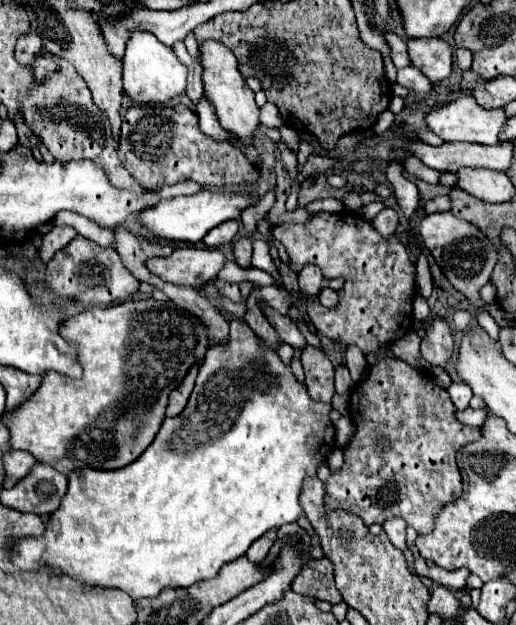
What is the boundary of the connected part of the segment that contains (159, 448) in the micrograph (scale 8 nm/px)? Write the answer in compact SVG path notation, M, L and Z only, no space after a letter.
M238 319L232 321L230 339L222 343L222 347L212 347L206 353L206 359L198 371L196 385L186 409L178 417L166 419L162 423L154 443L134 463L130 463L130 467L122 467L118 471L94 471L94 469L74 471L70 475L68 493L64 495L60 509L56 509L50 515L50 521L46 523L46 533L42 537L26 537L16 545L18 567L24 571L38 571L42 565L50 565L54 571L72 575L88 585L118 587L126 591L132 599L156 597L164 587L190 587L198 581L216 577L222 565L246 555L248 547L266 531L278 529L284 523L298 521L298 517L304 515L300 507L302 483L306 477L316 475L318 467L326 461L326 457L334 449L336 439L334 439L334 425L330 421L332 403L318 403L316 399L310 399L310 393L306 391L306 383L298 383L294 373L290 371L290 365L286 365L264 339L262 343L258 343L258 339L260 337L244 321Z

